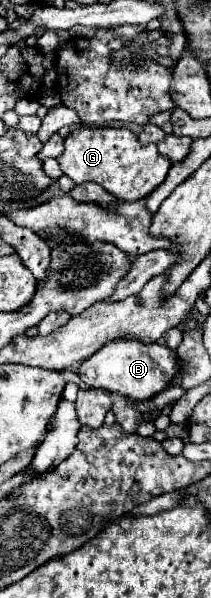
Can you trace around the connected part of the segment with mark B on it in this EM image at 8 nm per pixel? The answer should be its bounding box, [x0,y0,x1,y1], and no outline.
[79,340,181,400]

